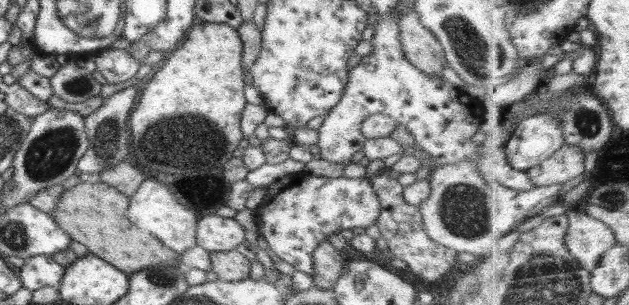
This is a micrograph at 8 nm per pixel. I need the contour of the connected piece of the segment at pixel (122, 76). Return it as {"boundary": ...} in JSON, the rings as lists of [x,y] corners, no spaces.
{"boundary":[[[104,49],[94,59],[98,72],[108,85],[126,82],[136,77],[140,63],[128,53],[128,50]]]}

